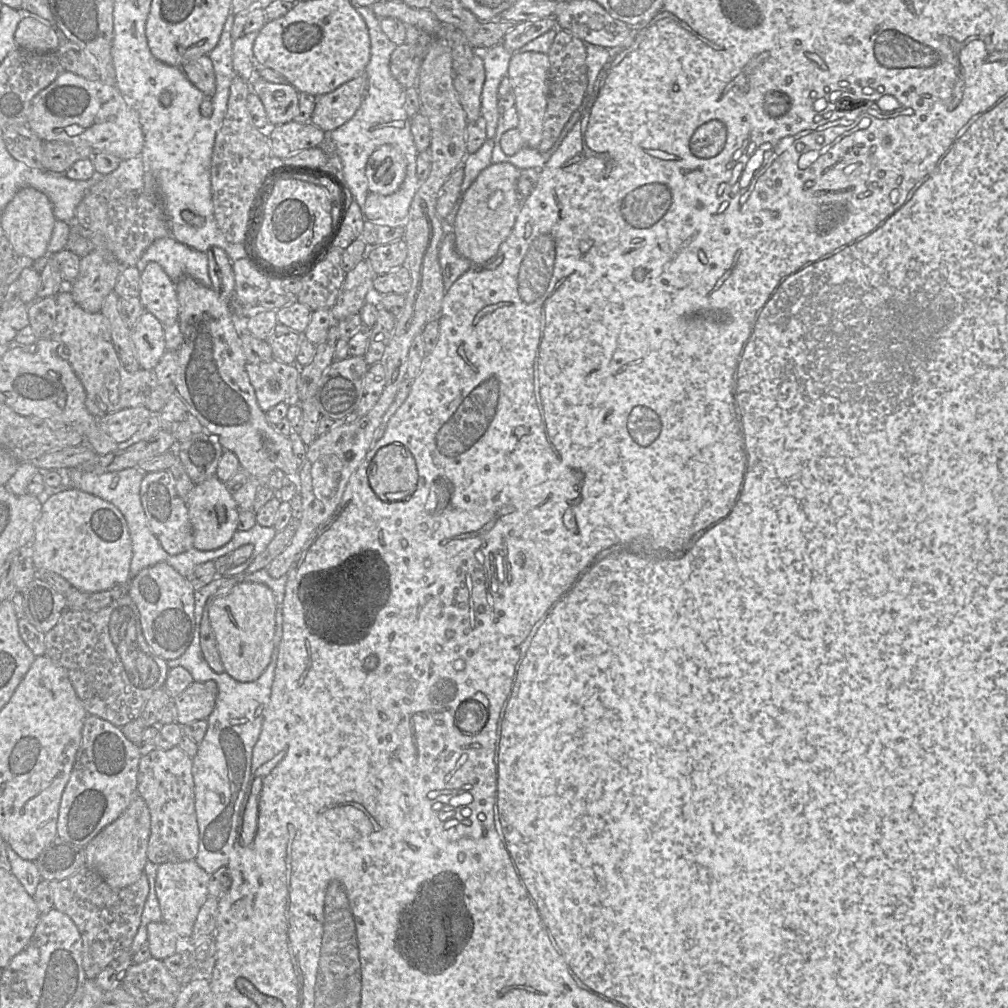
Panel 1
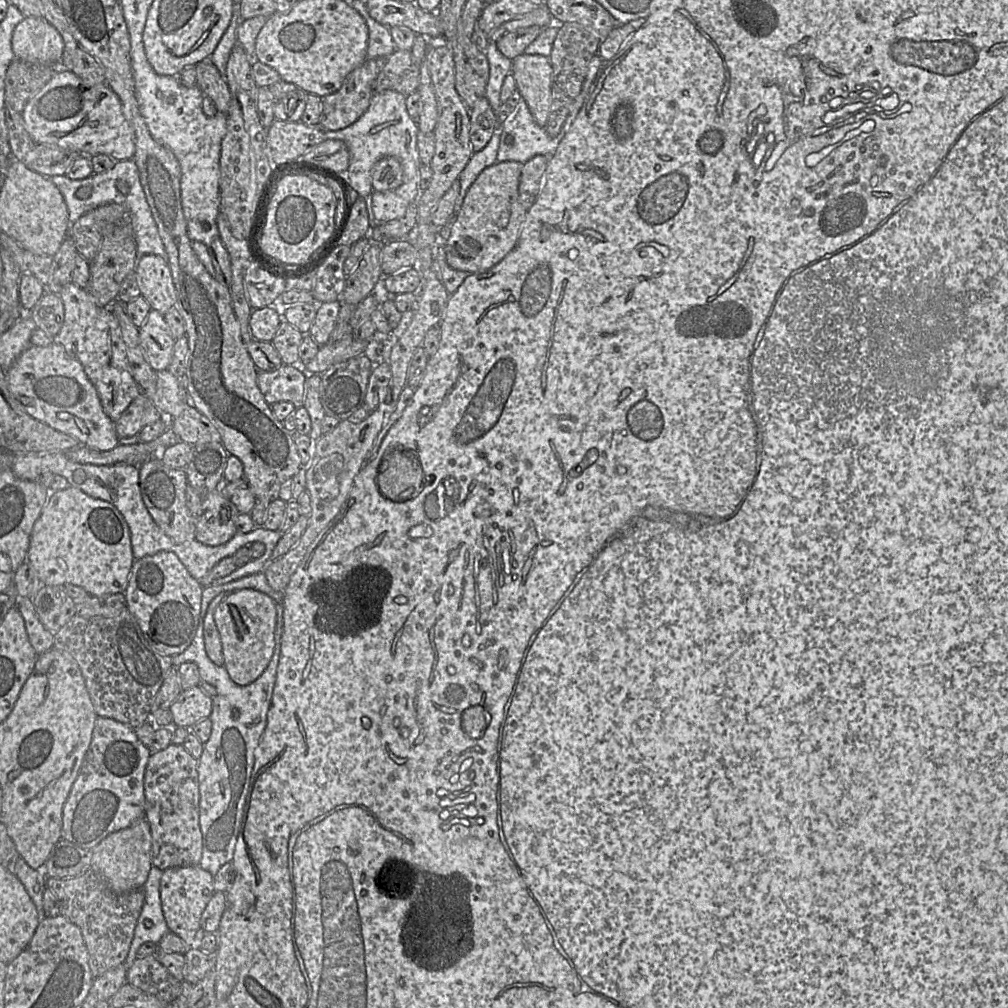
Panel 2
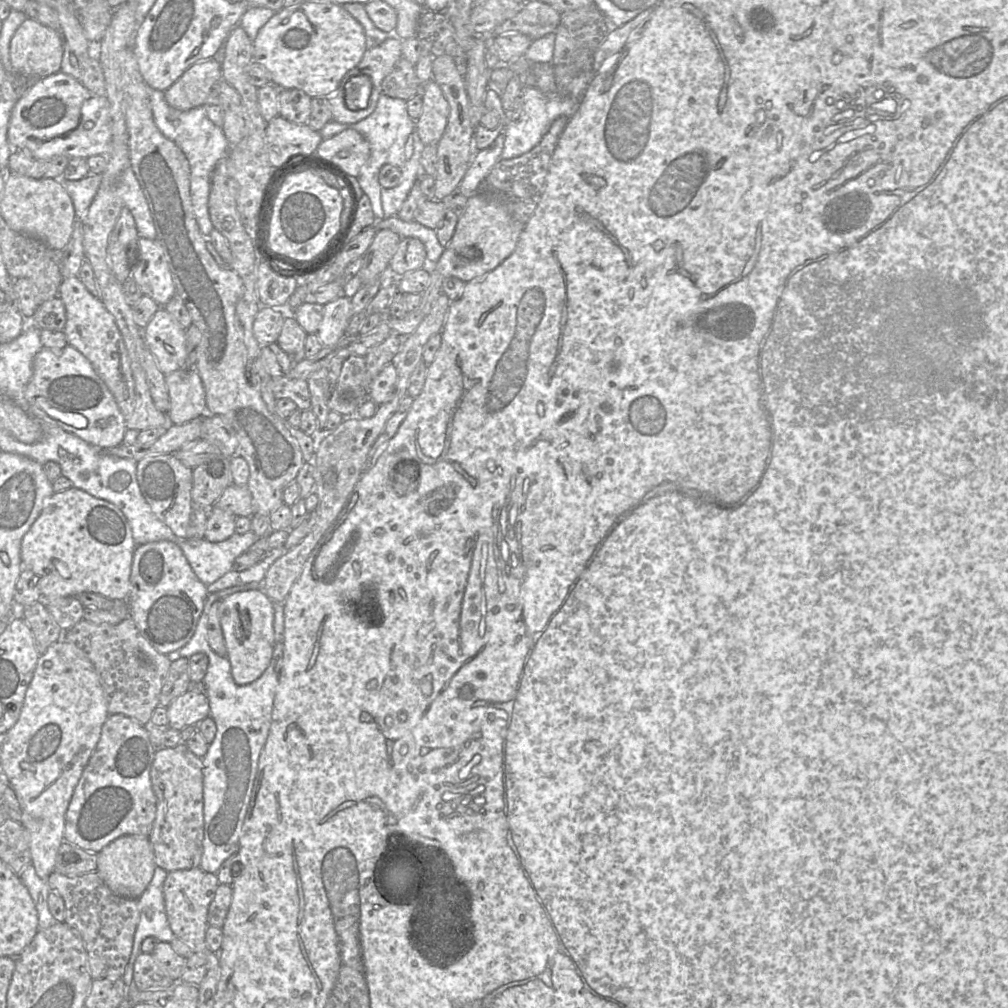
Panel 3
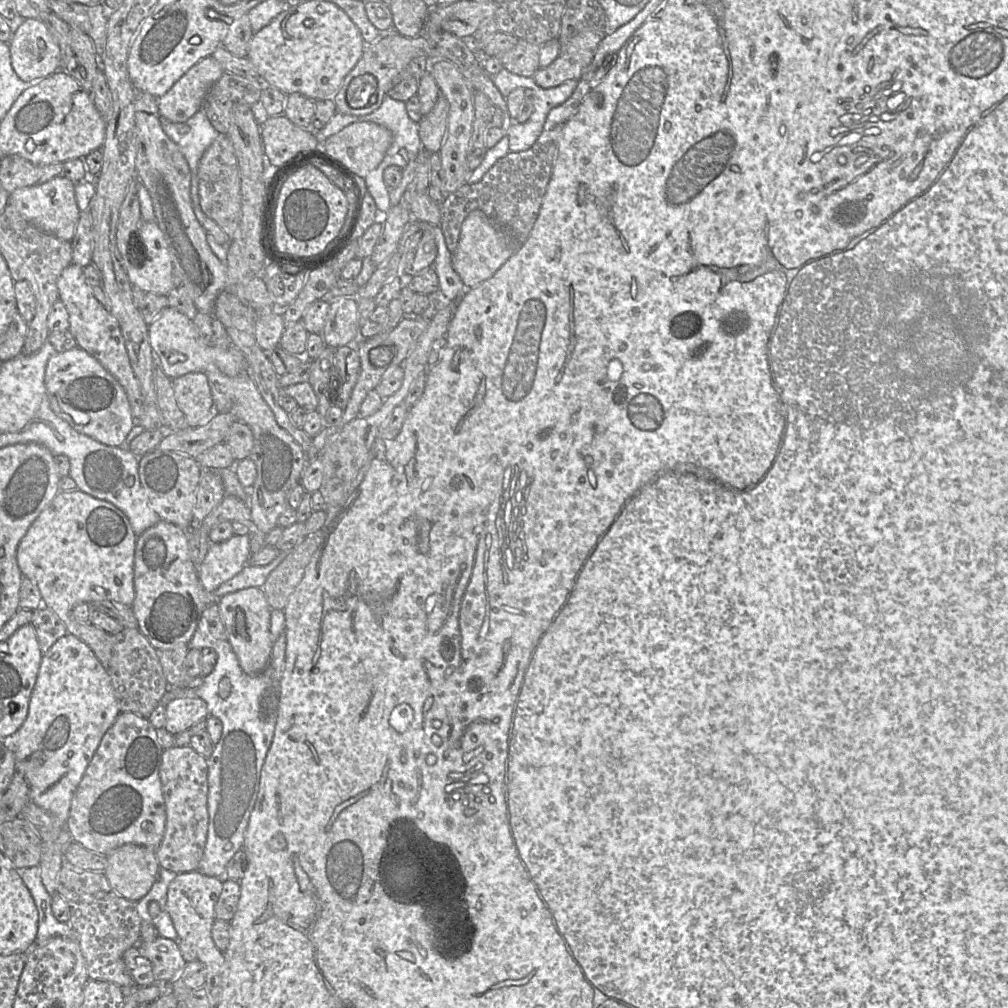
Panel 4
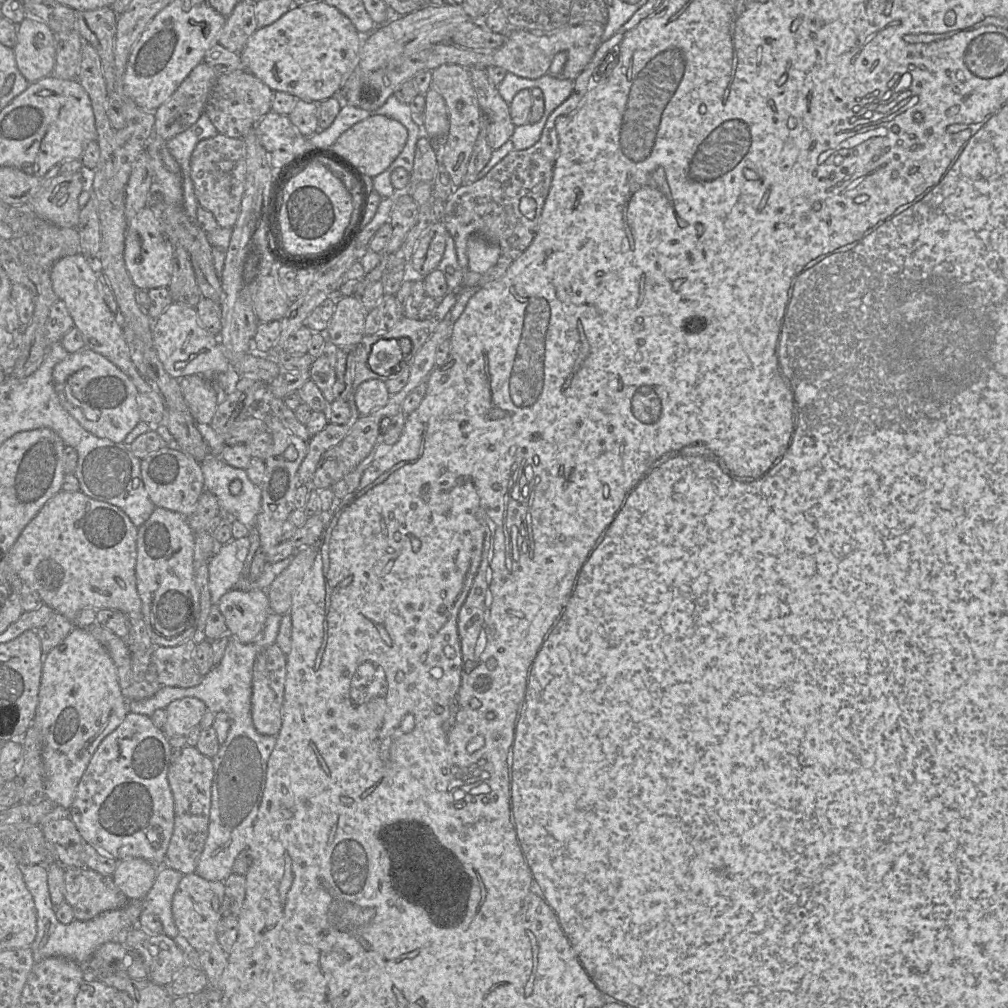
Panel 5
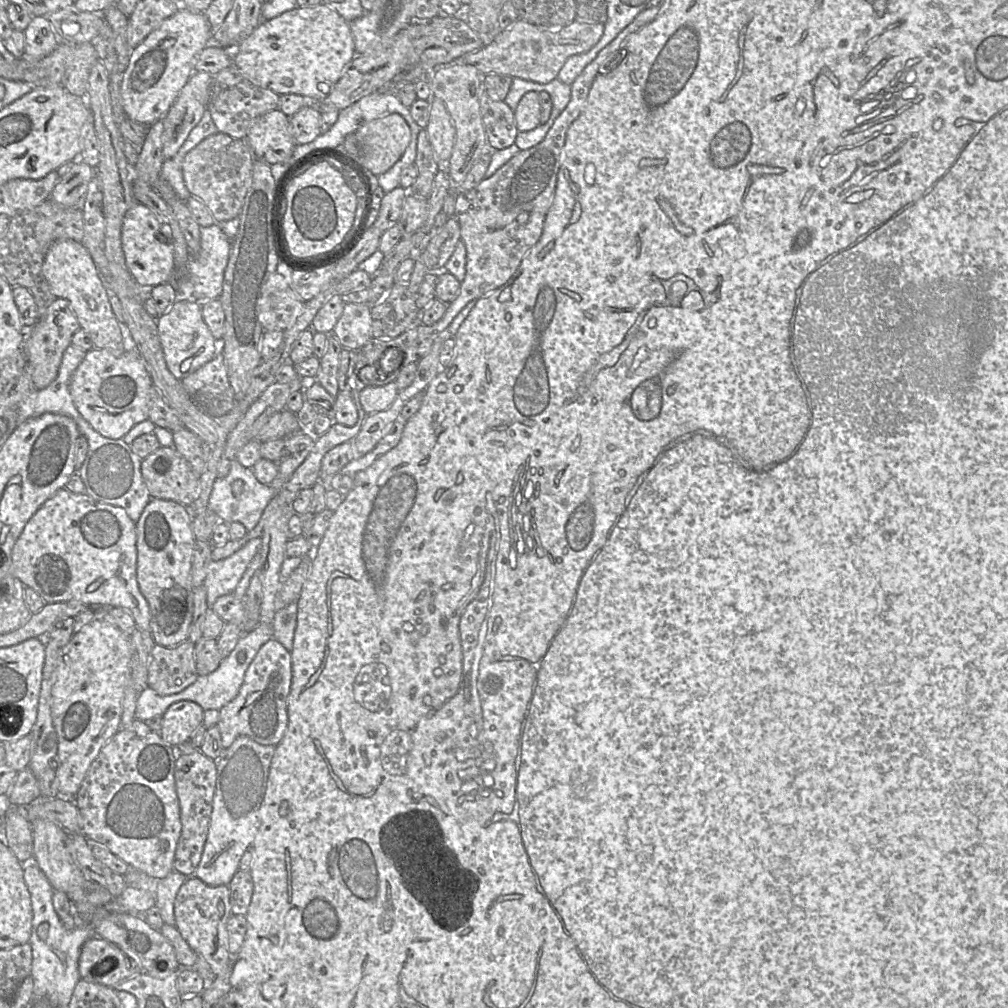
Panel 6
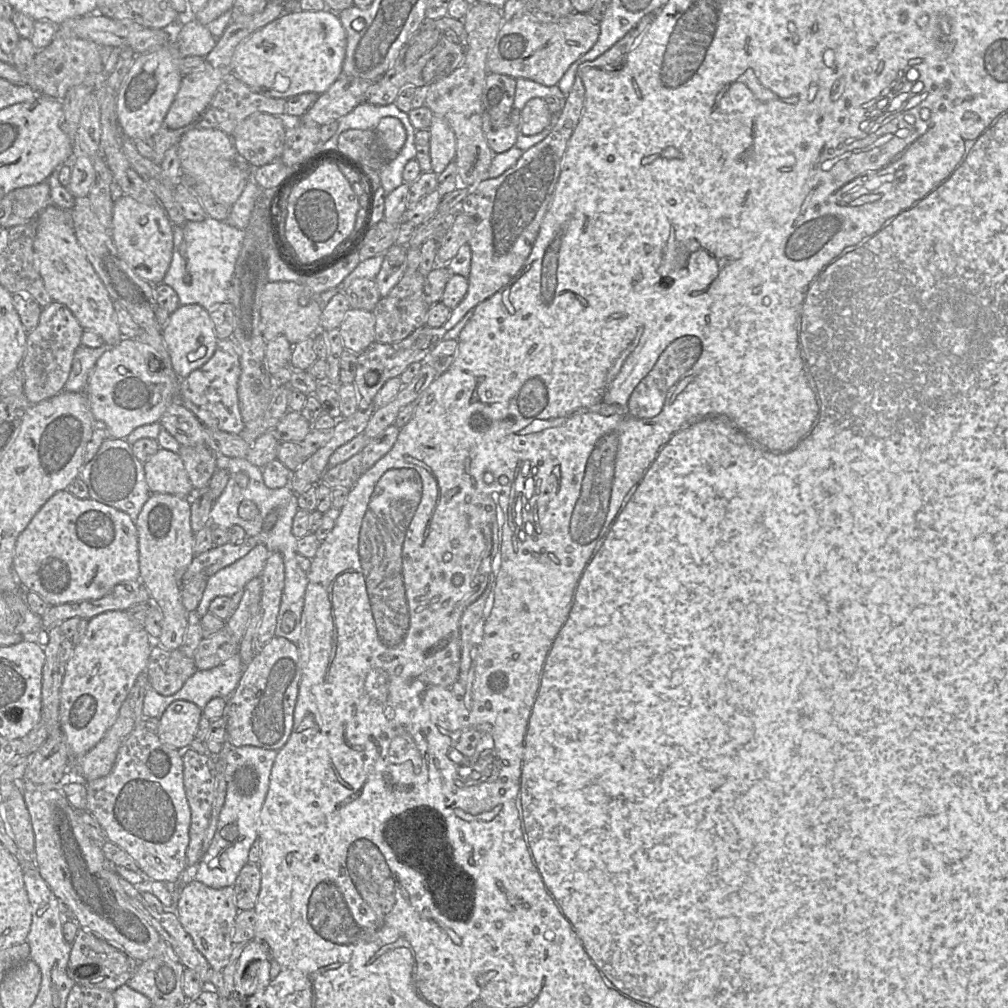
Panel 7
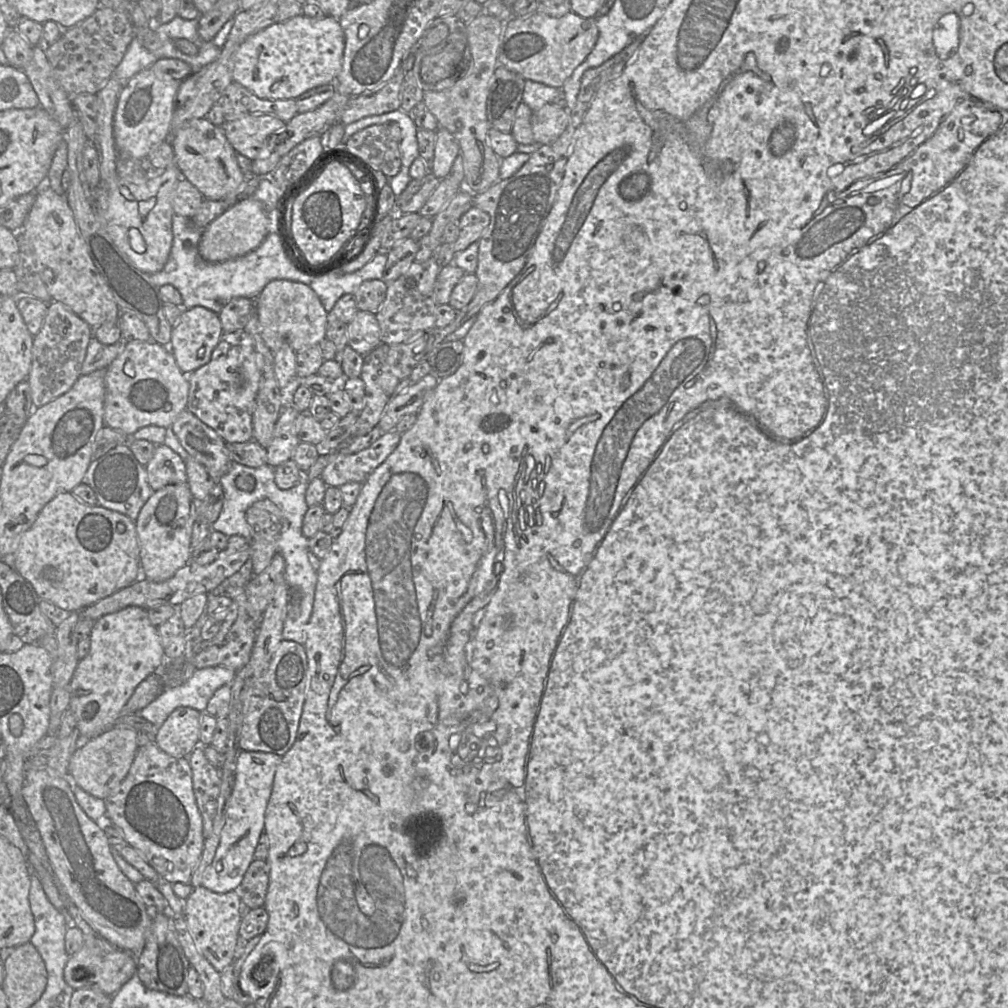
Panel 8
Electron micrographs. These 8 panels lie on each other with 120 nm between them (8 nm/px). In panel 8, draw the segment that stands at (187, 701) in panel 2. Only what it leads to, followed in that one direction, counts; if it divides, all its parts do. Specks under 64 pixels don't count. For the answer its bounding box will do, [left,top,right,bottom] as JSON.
[153,707,202,757]

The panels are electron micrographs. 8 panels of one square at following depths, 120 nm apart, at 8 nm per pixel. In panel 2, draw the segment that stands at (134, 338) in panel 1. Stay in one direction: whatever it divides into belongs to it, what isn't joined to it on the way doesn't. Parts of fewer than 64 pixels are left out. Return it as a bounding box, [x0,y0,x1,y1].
[139,309,175,371]

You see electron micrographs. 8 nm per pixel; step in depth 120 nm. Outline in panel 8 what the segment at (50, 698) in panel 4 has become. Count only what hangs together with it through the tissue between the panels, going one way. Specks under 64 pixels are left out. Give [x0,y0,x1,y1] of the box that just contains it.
[68,606,165,740]

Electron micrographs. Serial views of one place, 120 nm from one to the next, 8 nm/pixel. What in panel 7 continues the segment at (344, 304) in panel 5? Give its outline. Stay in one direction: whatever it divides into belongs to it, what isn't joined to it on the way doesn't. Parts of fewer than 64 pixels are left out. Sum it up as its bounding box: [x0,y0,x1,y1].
[339,308,375,355]

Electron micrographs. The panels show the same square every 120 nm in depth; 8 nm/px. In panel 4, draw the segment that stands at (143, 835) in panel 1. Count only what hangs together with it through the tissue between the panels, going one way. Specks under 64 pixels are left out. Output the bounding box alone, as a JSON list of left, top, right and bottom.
[104,844,159,902]

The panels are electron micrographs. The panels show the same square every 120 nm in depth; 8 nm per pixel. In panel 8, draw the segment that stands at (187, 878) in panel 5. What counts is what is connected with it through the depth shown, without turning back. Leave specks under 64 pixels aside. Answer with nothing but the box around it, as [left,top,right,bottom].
[184,885,244,973]

